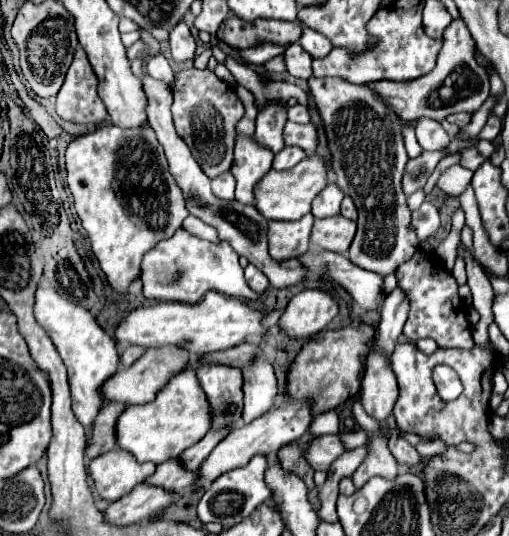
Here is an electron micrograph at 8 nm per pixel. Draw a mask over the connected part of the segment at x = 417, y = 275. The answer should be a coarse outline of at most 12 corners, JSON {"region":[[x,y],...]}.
{"region":[[418,250],[398,266],[410,298],[404,336],[472,348],[470,322],[448,272]]}

